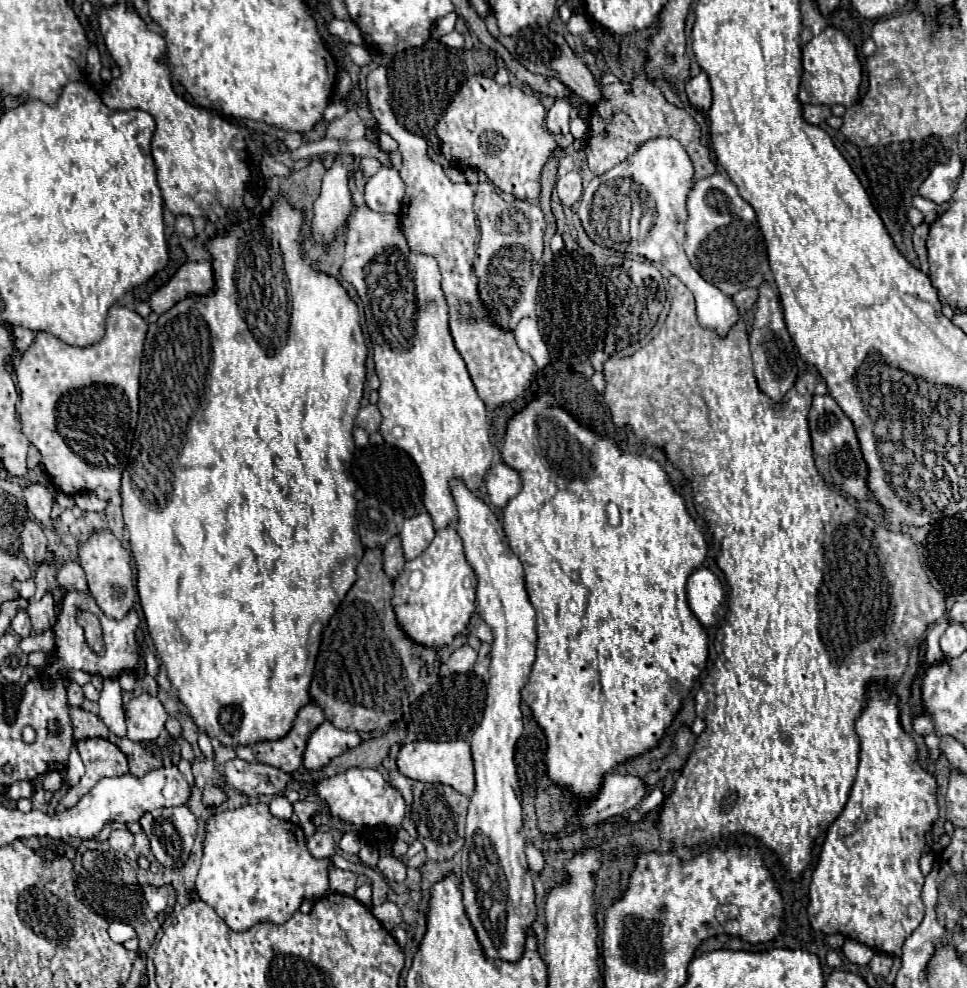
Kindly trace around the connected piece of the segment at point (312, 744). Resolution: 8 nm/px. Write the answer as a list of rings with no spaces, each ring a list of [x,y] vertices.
[[[323,722],[309,738],[305,748],[305,760],[303,766],[307,770],[319,772],[325,768],[335,756],[341,756],[347,748],[355,748],[361,742],[359,734],[339,730],[331,722]]]

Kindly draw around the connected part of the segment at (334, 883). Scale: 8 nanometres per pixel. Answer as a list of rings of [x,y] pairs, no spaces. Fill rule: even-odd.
[[[329,858],[331,866],[329,866],[329,884],[331,890],[347,894],[347,896],[355,896],[355,880],[357,876],[351,870],[339,870],[333,866],[333,858]]]

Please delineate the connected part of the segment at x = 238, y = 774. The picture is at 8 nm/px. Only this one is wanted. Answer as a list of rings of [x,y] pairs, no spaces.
[[[239,758],[229,760],[223,766],[223,776],[227,786],[237,788],[249,798],[259,794],[267,794],[267,796],[283,794],[285,788],[293,782],[291,774],[279,768],[273,768],[269,764],[251,764]]]

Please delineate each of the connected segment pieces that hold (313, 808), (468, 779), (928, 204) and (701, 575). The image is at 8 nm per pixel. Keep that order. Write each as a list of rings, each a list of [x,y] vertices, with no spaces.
[[[297,800],[293,802],[293,812],[299,816],[299,824],[305,836],[311,836],[311,816],[319,812],[319,804],[313,804],[309,800]]]
[[[421,740],[415,744],[403,744],[397,756],[399,770],[421,782],[441,782],[447,786],[453,786],[457,792],[465,796],[473,796],[475,792],[475,770],[473,770],[473,756],[471,746],[467,740],[455,740],[455,742],[433,742],[433,740]]]
[[[915,196],[915,198],[913,198],[913,206],[925,216],[925,222],[927,222],[927,224],[935,222],[943,213],[940,205],[931,202],[931,200],[925,200],[925,198],[921,198],[921,196]]]
[[[699,568],[689,576],[687,602],[703,626],[717,622],[717,610],[724,602],[724,591],[719,578],[709,568]]]

